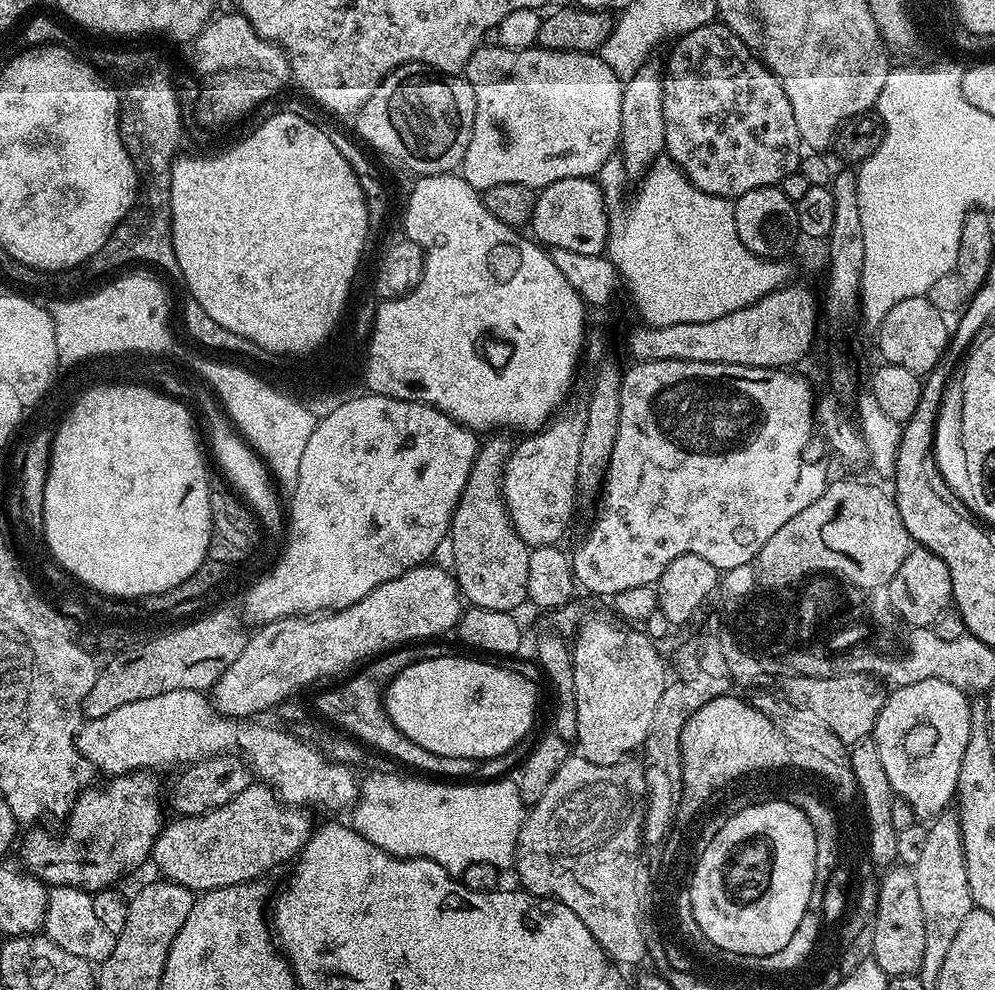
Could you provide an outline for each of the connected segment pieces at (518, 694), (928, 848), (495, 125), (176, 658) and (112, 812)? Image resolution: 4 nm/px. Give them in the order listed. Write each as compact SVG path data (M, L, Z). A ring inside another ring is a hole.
M453 654L446 657L430 658L429 660L418 661L406 669L402 670L388 684L388 688L382 693L384 709L388 711L388 717L394 722L394 726L398 726L398 730L402 730L402 734L406 734L406 738L410 738L410 742L418 742L418 746L422 746L424 750L430 750L432 754L438 754L442 758L466 758L467 760L475 760L483 762L483 760L492 760L495 756L504 756L528 731L532 728L532 723L536 720L536 688L523 676L520 672L515 672L512 668L503 668L503 663L492 662L496 664L487 664L487 659L476 658L480 660L471 660L468 656L459 656Z
M945 810L927 825L927 830L923 853L919 856L914 871L918 902L922 902L922 922L926 922L927 928L927 957L930 959L931 969L936 971L941 968L966 914L972 912L974 905L970 882L966 878L966 854L959 815L955 811Z
M499 44L480 45L467 62L464 77L471 84L475 94L475 134L467 147L463 162L460 167L460 174L464 180L476 191L483 192L486 189L493 189L505 183L521 183L537 190L544 188L551 182L561 181L562 178L572 177L595 177L609 160L617 153L621 134L621 94L623 92L623 81L620 76L614 74L610 69L607 59L601 55L591 52L576 51L552 51L549 48L534 47L526 50L514 51L504 48Z
M212 616L196 628L184 628L176 636L164 636L160 644L148 644L140 652L122 650L108 665L96 674L94 686L84 699L84 714L88 720L106 718L118 706L126 702L138 702L138 698L154 698L154 694L170 694L170 690L210 690L234 666L234 658L242 654L249 633L244 632L242 620L232 620L232 616Z
M151 771L128 772L124 776L113 776L107 782L108 788L89 786L72 803L72 811L63 821L64 833L55 836L52 832L36 826L24 840L20 856L27 873L36 876L45 886L68 884L72 888L83 888L85 892L98 892L102 888L115 885L116 879L127 868L136 868L152 854L152 847L160 829L166 823L164 812L160 809L160 784Z

